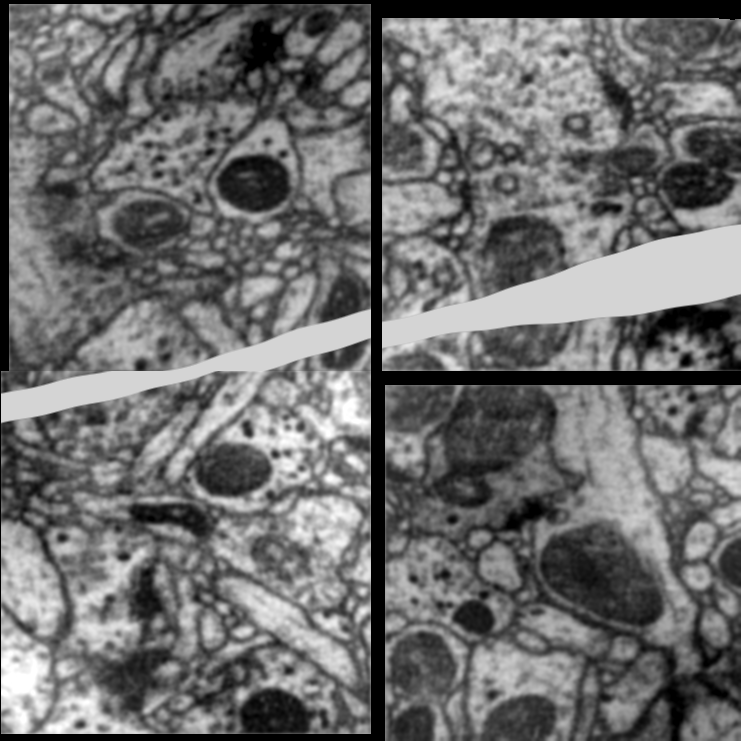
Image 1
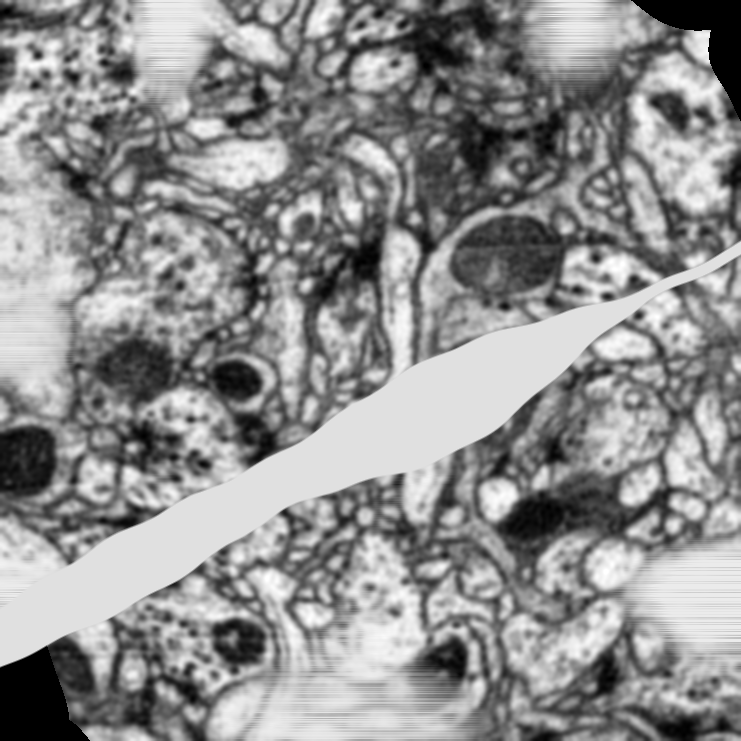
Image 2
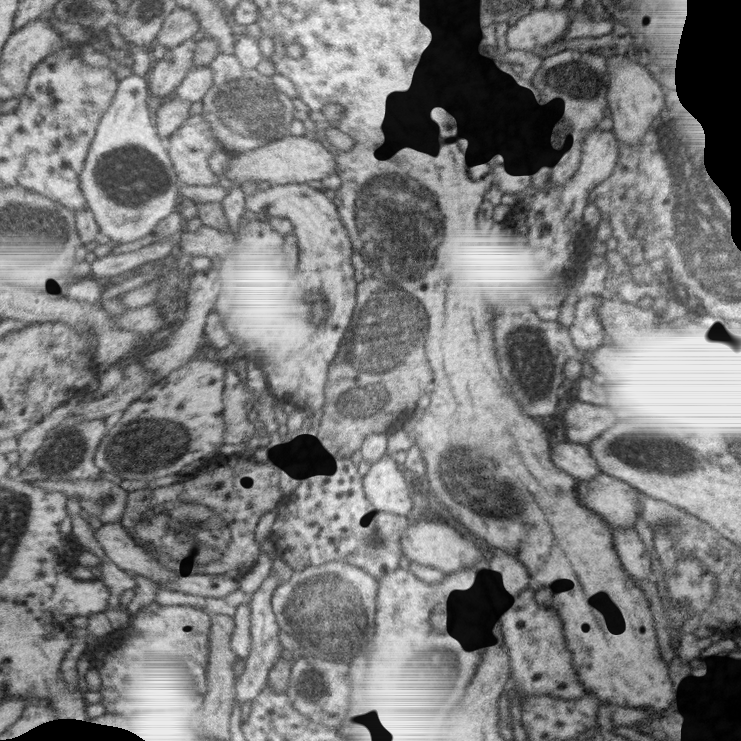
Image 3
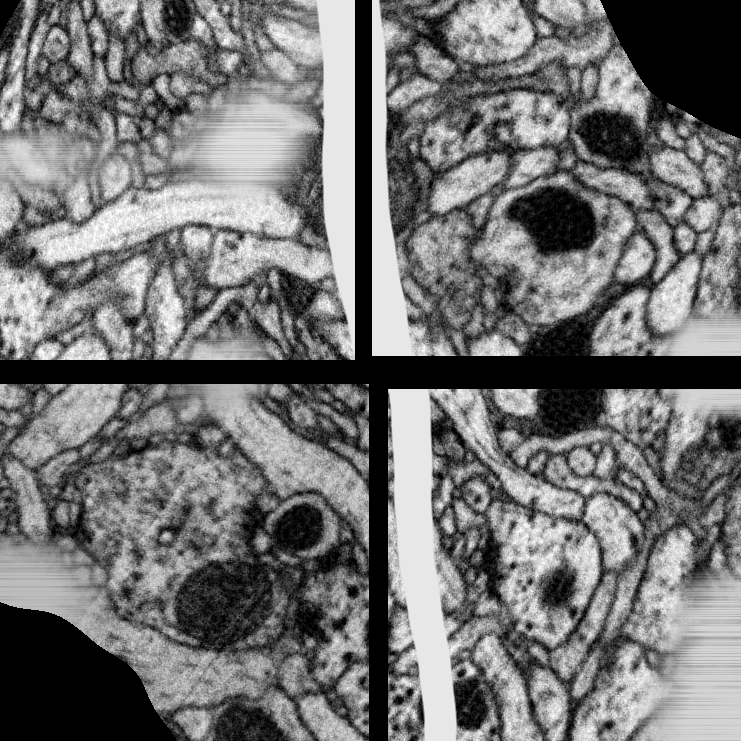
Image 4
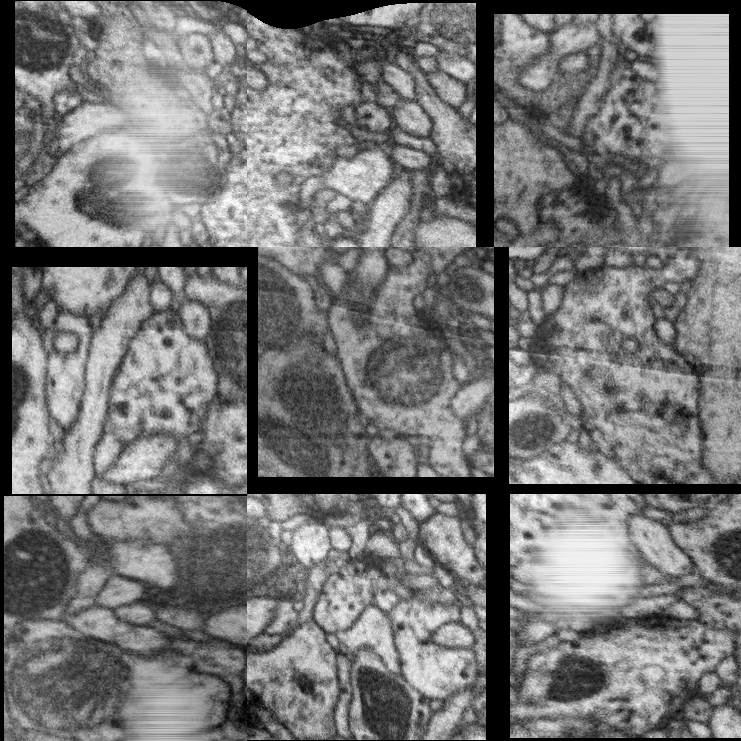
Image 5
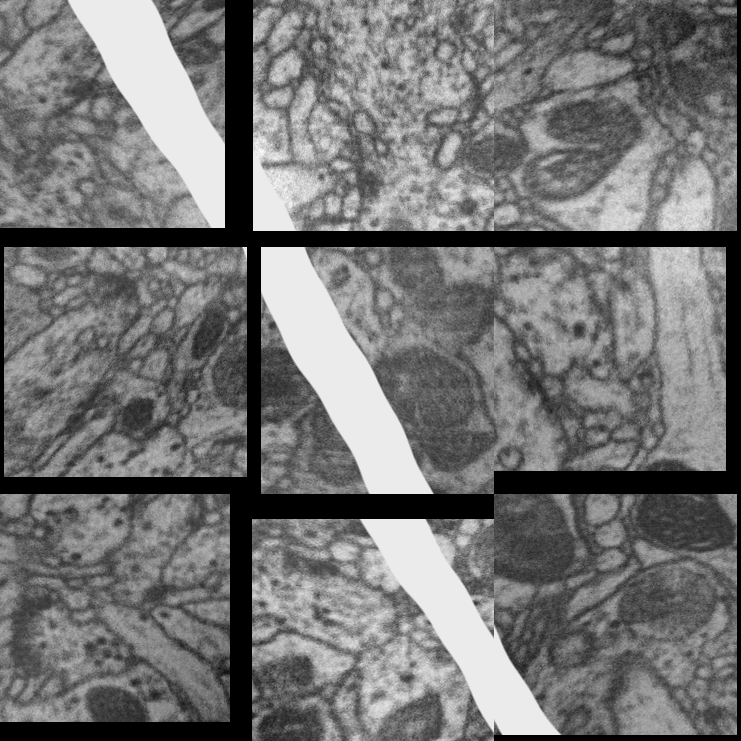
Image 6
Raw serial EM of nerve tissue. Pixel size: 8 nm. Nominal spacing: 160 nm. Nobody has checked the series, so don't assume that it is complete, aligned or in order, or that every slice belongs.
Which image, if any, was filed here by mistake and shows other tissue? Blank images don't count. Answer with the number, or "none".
none

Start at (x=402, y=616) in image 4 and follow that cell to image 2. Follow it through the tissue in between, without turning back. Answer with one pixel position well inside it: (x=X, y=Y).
(x=274, y=587)

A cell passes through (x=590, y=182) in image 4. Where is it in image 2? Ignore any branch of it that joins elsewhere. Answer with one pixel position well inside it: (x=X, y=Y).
(x=684, y=465)

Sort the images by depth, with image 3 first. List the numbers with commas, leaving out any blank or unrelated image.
3, 1, 6, 5, 2, 4

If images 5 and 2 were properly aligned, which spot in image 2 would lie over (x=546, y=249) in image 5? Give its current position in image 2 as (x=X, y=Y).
(x=224, y=188)

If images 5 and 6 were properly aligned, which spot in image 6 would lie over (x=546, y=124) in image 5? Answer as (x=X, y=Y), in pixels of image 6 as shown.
(x=56, y=111)

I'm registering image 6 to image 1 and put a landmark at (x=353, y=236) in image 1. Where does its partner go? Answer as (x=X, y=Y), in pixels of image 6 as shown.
(x=219, y=268)

